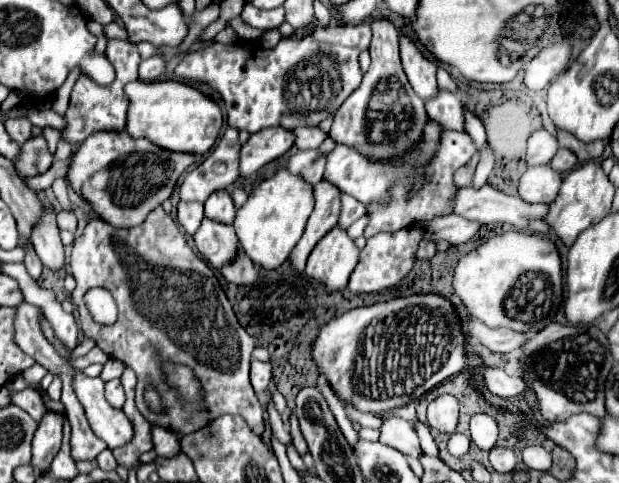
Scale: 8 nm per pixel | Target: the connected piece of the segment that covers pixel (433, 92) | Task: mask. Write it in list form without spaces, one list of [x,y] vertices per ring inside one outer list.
[[[401,36],[401,64],[415,94],[423,102],[437,96],[437,90],[439,90],[437,78],[435,78],[437,64],[433,64],[431,60],[425,60],[423,54],[413,44],[413,40],[409,40],[407,36]]]

